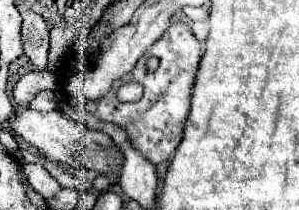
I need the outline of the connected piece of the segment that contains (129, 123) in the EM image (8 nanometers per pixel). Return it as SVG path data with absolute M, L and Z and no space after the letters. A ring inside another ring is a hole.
M172 17L170 29L162 35L162 39L152 49L146 51L146 55L138 61L138 65L124 77L126 83L138 81L144 87L142 99L134 103L120 101L116 97L116 91L124 85L124 81L118 81L106 97L102 97L100 101L92 101L90 105L86 105L86 109L98 119L126 129L134 147L146 153L146 157L154 165L164 163L170 159L170 155L176 151L178 143L182 141L182 127L190 113L190 97L192 97L192 87L196 81L200 57L202 57L202 47L194 37L194 33L190 31L190 27L186 25L186 21ZM150 57L158 57L160 61L156 71L150 71L146 67L146 61Z

